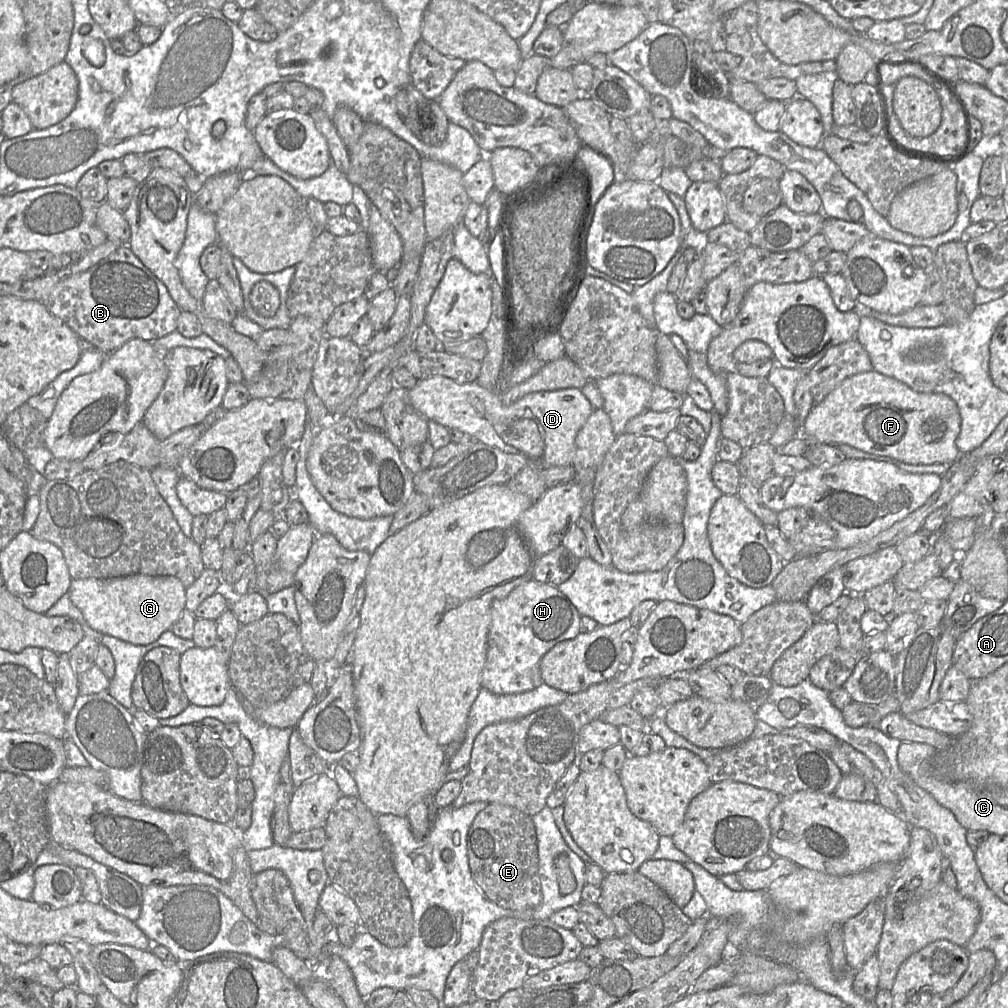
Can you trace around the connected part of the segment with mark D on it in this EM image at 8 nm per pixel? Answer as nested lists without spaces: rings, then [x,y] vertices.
[[[435,376],[426,380],[418,380],[417,384],[408,390],[408,398],[415,410],[428,421],[468,433],[478,441],[491,447],[497,447],[506,453],[524,456],[529,465],[541,465],[542,467],[572,465],[576,435],[594,410],[581,390],[566,388],[529,393],[511,405],[502,403],[500,391],[502,390],[497,387],[496,390],[485,389],[476,381],[459,384],[447,377]]]

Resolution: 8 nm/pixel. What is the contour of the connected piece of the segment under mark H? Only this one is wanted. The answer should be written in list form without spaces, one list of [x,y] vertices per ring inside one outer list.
[[[533,578],[515,587],[506,597],[493,602],[481,687],[497,695],[539,687],[543,684],[542,657],[559,642],[575,638],[580,633],[580,621],[576,607],[557,587]]]

